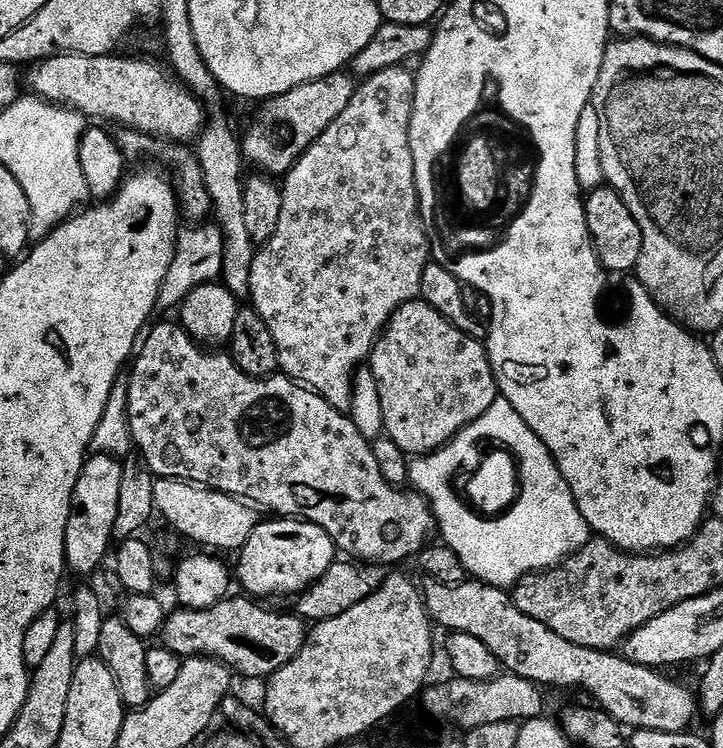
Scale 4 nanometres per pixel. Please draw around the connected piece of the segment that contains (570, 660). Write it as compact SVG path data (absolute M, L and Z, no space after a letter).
M469 578L462 584L446 586L442 582L428 580L423 585L424 605L432 618L433 625L444 627L448 632L461 632L478 638L490 654L500 663L501 669L513 676L521 676L530 682L551 688L581 688L593 696L595 703L609 712L612 717L628 730L662 730L663 732L686 732L693 727L692 719L698 716L698 696L695 691L683 688L676 680L667 680L663 671L647 668L641 664L630 662L622 654L612 650L574 646L574 642L566 642L566 638L554 634L542 622L534 622L513 602L505 589L495 588L489 584L481 584L475 578Z

